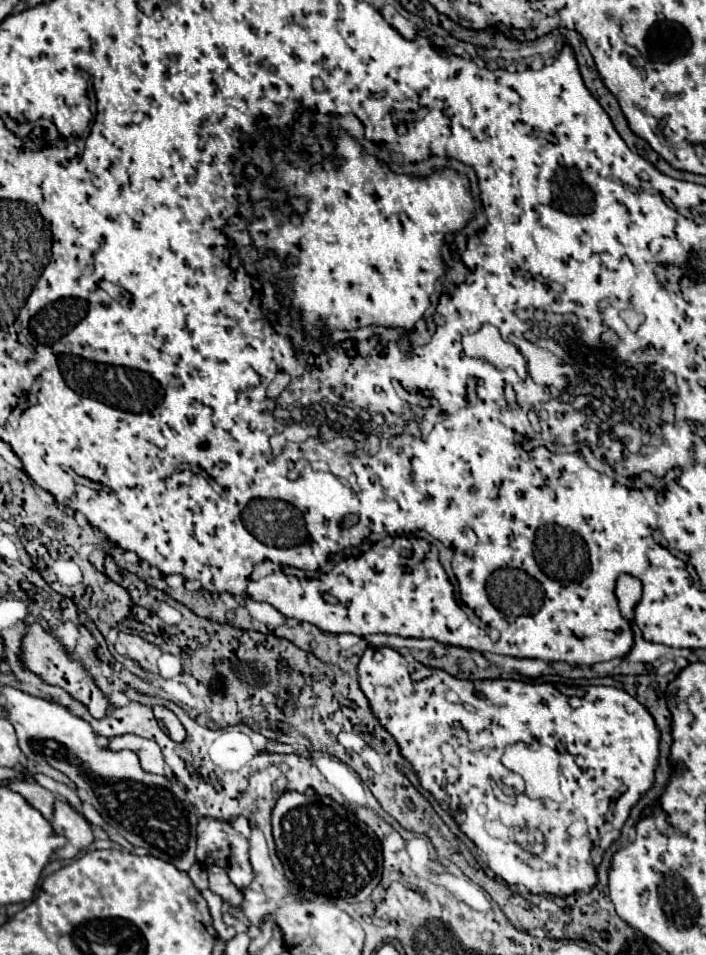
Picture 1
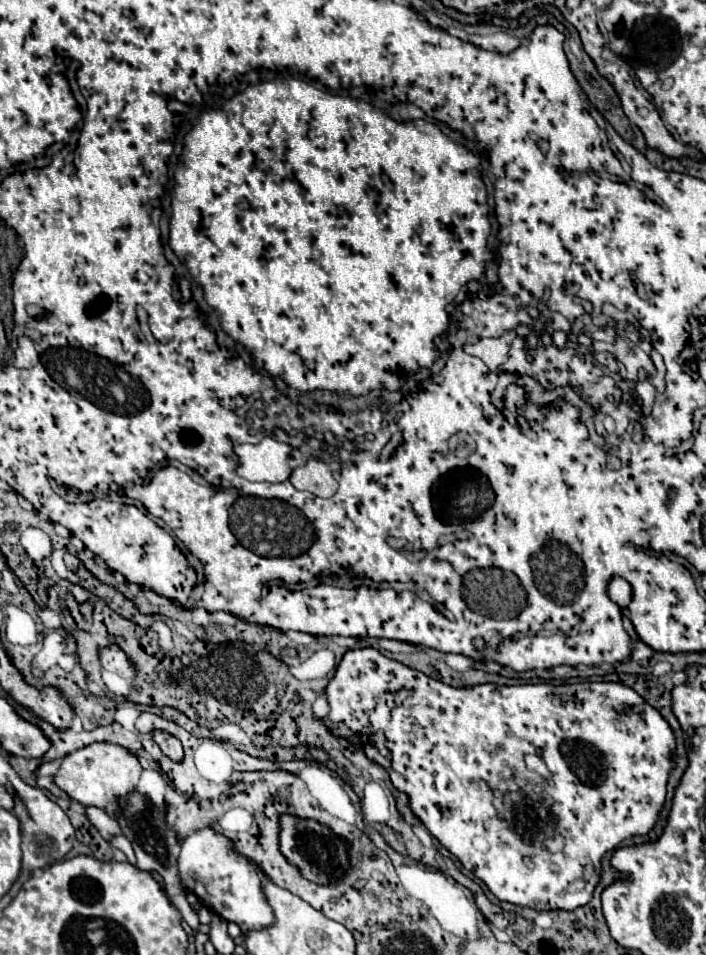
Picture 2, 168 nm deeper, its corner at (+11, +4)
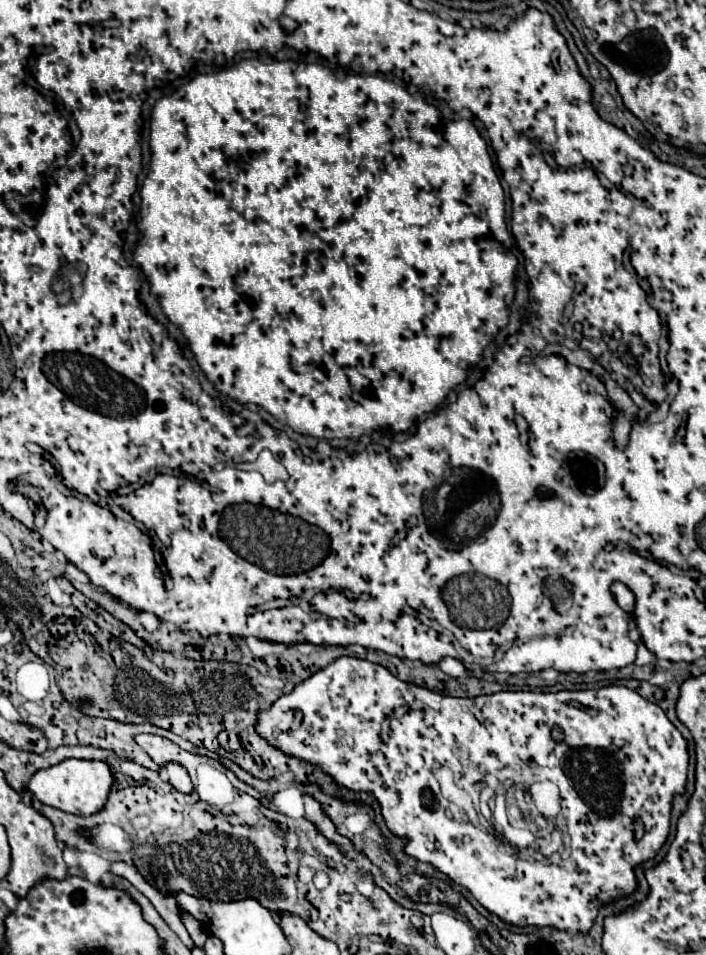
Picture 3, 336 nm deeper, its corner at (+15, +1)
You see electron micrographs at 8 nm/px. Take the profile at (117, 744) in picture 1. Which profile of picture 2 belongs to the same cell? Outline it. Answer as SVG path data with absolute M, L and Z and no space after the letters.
M91 743L69 753L61 761L59 771L55 773L55 783L81 805L95 805L105 813L113 813L119 797L129 793L129 789L137 787L141 773L143 767L137 755L133 755L127 747L115 743Z

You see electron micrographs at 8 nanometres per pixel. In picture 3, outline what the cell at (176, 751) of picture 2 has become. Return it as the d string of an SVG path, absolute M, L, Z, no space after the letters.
M171 762L171 764L165 766L165 772L167 772L167 774L165 774L167 782L169 782L175 790L179 790L179 792L183 792L183 794L191 794L191 792L193 792L193 784L191 784L191 778L189 778L189 774L187 774L185 768L181 768L179 764Z

